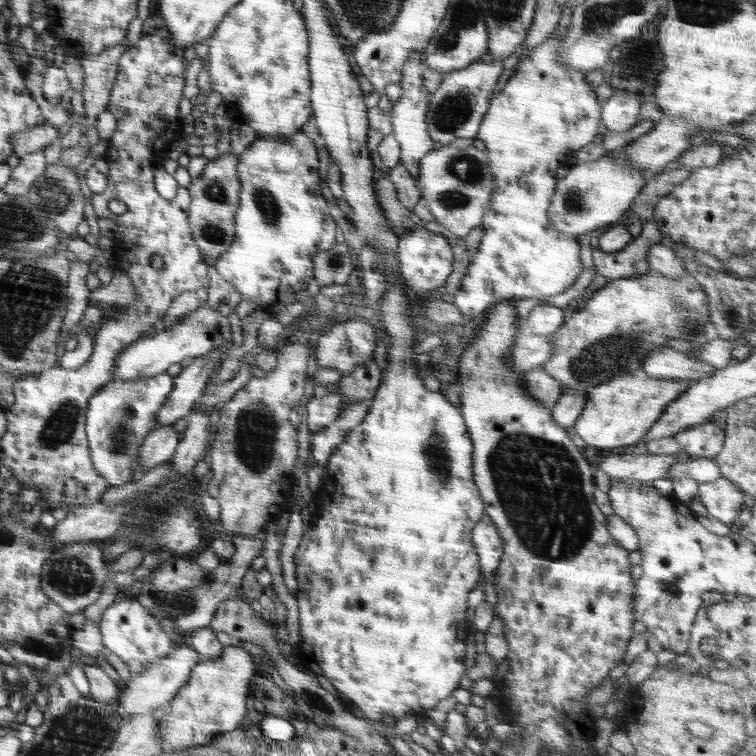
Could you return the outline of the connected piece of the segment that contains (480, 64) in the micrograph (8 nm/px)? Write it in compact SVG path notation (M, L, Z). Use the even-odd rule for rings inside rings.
M481 58L465 68L444 74L438 89L433 94L428 94L426 126L428 126L430 138L443 145L450 144L455 138L475 139L503 70L504 64L501 60L482 60Z

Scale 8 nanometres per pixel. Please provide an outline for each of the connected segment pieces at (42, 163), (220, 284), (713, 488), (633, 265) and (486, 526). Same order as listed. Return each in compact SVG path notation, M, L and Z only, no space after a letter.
M32 152L20 158L20 164L12 169L10 180L1 188L4 192L12 196L24 196L32 188L32 182L45 172L47 168L44 152Z
M208 266L208 299L206 302L209 306L216 310L222 317L228 317L232 310L241 302L240 291L226 282L219 274L214 266Z
M720 477L716 481L700 483L697 499L708 511L708 516L730 527L739 513L746 508L744 492L734 482Z
M654 220L645 221L641 233L620 251L605 253L592 247L592 259L598 274L608 282L630 278L650 271L649 250L663 238Z
M485 514L471 529L470 541L478 554L481 577L492 578L502 559L504 550L497 527Z

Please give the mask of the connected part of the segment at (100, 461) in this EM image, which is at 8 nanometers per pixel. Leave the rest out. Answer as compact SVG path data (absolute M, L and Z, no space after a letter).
M164 372L156 376L142 377L136 381L110 381L90 398L85 420L88 450L90 450L94 470L98 472L98 476L104 478L108 489L126 486L142 475L132 475L132 468L136 468L136 464L138 464L138 450L142 446L142 440L155 429L155 415L158 414L158 410L170 395L172 388L174 388L174 380L168 373Z

